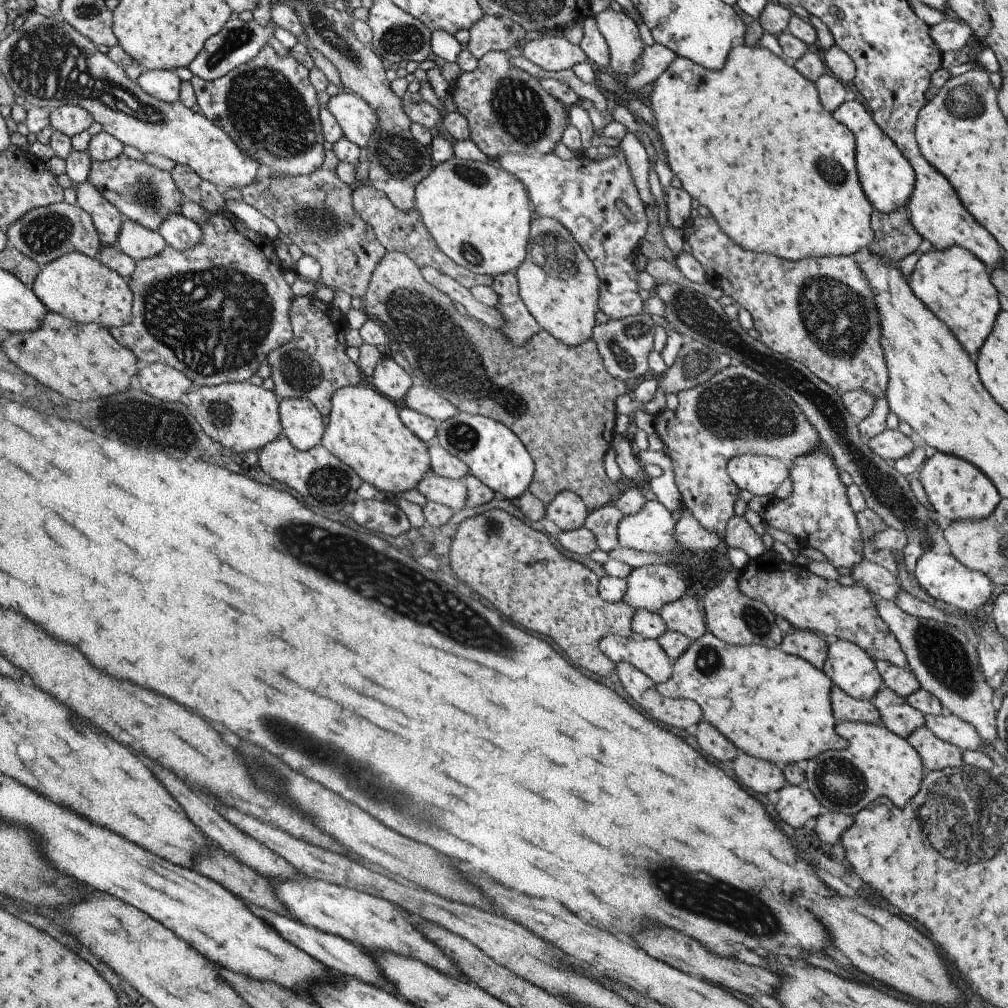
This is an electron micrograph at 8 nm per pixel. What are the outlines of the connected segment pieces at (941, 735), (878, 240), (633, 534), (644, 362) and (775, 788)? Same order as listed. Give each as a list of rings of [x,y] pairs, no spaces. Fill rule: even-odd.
[[[945,711],[937,715],[925,715],[925,726],[939,739],[957,746],[962,752],[985,748],[985,740],[978,731],[955,714]]]
[[[906,206],[891,213],[872,211],[873,239],[868,248],[883,261],[898,261],[918,252],[923,236],[912,226]]]
[[[648,501],[635,515],[625,515],[618,525],[619,546],[638,552],[678,556],[684,549],[673,533],[676,523],[672,512],[662,503]]]
[[[640,313],[620,320],[609,319],[593,328],[592,339],[596,341],[603,358],[605,370],[620,380],[634,380],[649,374],[648,357],[653,349],[656,324],[648,313]]]
[[[744,752],[735,758],[734,772],[746,788],[762,794],[778,792],[787,784],[782,766]]]

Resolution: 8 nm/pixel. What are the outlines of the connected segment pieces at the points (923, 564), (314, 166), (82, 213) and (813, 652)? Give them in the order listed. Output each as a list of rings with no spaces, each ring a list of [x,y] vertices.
[[[926,551],[915,566],[915,577],[920,586],[936,600],[952,606],[954,611],[969,616],[979,613],[980,606],[990,598],[993,582],[982,571],[970,570],[964,566],[952,553],[937,554]]]
[[[266,44],[254,60],[222,78],[206,82],[193,76],[190,82],[202,114],[222,126],[242,151],[266,164],[272,176],[309,175],[323,165],[324,136],[318,120],[316,85],[308,80],[308,68],[298,64],[290,52],[278,56]]]
[[[65,201],[31,210],[10,226],[8,236],[10,246],[24,256],[36,260],[41,266],[74,251],[87,254],[93,259],[98,259],[102,253],[102,239],[91,214],[88,214],[83,207]]]
[[[796,628],[784,634],[778,647],[788,654],[803,658],[819,669],[823,668],[829,649],[822,636],[817,636],[814,631]]]

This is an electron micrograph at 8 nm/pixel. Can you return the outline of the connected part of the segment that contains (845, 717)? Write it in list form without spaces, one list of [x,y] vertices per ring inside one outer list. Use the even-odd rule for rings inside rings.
[[[834,685],[831,690],[831,704],[836,722],[860,721],[882,725],[883,720],[876,705],[870,701],[855,699]]]

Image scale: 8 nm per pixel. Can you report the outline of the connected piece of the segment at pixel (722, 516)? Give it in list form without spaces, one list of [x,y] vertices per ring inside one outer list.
[[[730,365],[720,369],[712,378],[709,378],[704,384],[693,386],[691,389],[684,389],[678,391],[677,397],[679,400],[678,406],[675,410],[662,409],[654,414],[654,419],[652,424],[654,425],[655,432],[662,439],[665,444],[665,450],[670,455],[673,462],[673,471],[675,474],[675,483],[679,488],[680,494],[682,495],[683,505],[688,509],[696,520],[704,527],[707,531],[717,532],[722,539],[725,536],[725,528],[728,521],[735,515],[734,514],[734,502],[739,498],[738,492],[739,488],[737,484],[730,478],[727,473],[728,461],[735,456],[740,455],[770,455],[775,459],[780,459],[783,463],[790,468],[792,461],[797,459],[799,456],[808,454],[812,449],[817,449],[822,447],[823,449],[828,449],[819,440],[817,430],[810,424],[810,421],[806,418],[806,415],[800,410],[800,407],[781,389],[778,388],[772,381],[769,381],[766,376],[752,370],[746,365]]]

